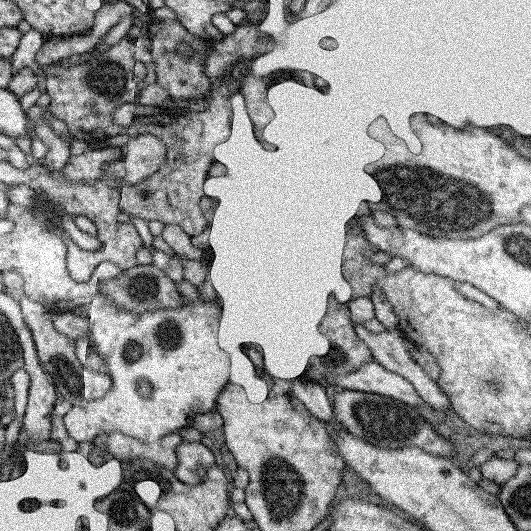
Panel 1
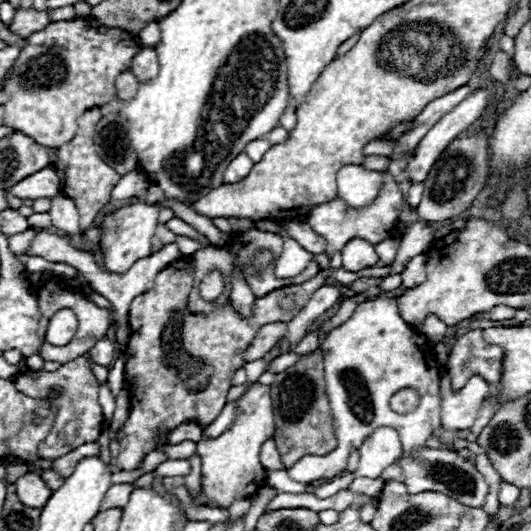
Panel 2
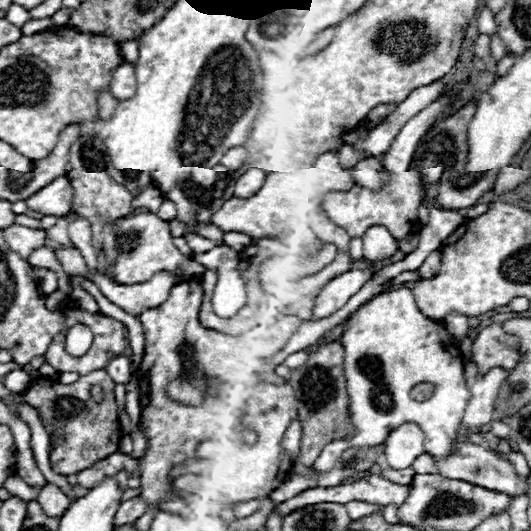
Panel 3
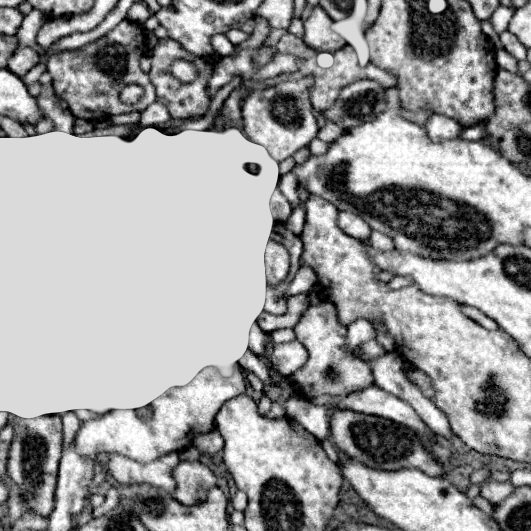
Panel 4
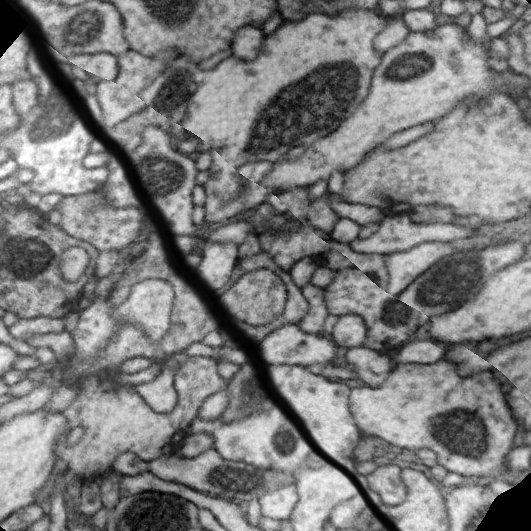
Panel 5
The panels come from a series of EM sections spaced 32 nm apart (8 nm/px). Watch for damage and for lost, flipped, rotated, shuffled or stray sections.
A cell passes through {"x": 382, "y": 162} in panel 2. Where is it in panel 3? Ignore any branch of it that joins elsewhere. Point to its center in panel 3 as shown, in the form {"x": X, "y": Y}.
{"x": 349, "y": 155}

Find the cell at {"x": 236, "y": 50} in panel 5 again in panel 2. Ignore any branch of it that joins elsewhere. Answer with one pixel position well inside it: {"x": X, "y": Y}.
{"x": 145, "y": 66}

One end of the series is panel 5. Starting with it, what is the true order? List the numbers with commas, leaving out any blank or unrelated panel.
5, 1, 4, 3, 2

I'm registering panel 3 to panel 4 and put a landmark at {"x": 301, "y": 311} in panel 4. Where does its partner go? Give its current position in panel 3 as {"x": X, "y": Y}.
{"x": 332, "y": 226}

